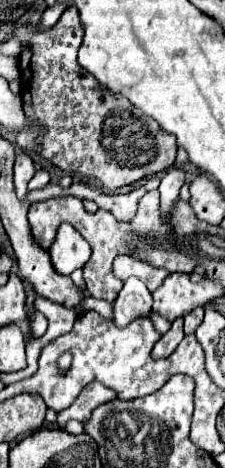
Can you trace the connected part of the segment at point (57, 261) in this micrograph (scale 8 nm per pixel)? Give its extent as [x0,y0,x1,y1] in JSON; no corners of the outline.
[49,224,91,274]

